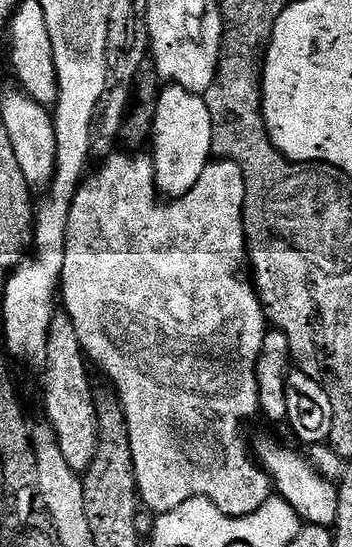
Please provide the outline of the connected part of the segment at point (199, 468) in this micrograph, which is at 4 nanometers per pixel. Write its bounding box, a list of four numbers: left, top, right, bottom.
[59,152,275,518]

